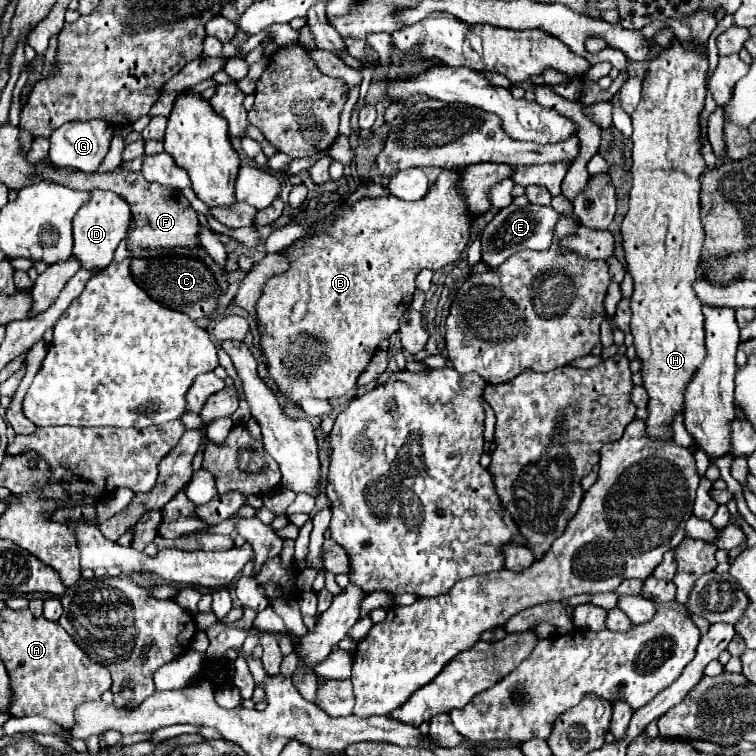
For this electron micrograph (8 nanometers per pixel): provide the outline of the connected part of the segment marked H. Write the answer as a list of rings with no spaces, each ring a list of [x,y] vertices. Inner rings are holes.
[[[673,39],[667,49],[651,59],[649,71],[643,81],[643,93],[637,109],[631,115],[633,121],[633,187],[629,211],[621,225],[623,249],[627,269],[633,275],[633,295],[631,295],[631,333],[635,337],[637,357],[643,363],[643,387],[649,393],[649,417],[647,433],[655,439],[671,439],[671,419],[675,413],[683,413],[683,391],[691,375],[705,359],[705,333],[703,333],[703,313],[701,301],[695,297],[693,283],[697,279],[697,267],[701,261],[701,249],[705,241],[705,231],[701,223],[701,175],[705,171],[705,161],[701,155],[699,141],[699,115],[705,105],[707,95],[707,55],[699,47],[685,47],[679,39]]]

